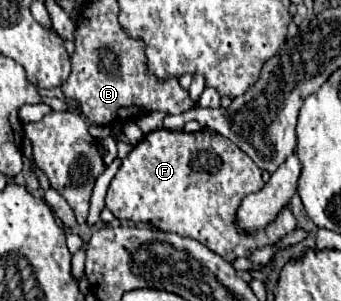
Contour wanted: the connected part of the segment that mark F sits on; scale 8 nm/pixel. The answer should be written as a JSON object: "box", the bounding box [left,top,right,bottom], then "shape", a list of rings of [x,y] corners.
{"box":[105,129,297,261],"shape":[[[157,129],[147,133],[123,159],[123,165],[109,185],[105,207],[121,221],[151,223],[161,231],[191,237],[225,261],[233,261],[237,257],[249,257],[253,249],[277,243],[297,225],[293,213],[283,209],[279,217],[259,233],[241,235],[237,231],[235,211],[239,203],[261,187],[261,169],[223,135],[209,129],[197,133]]]}

